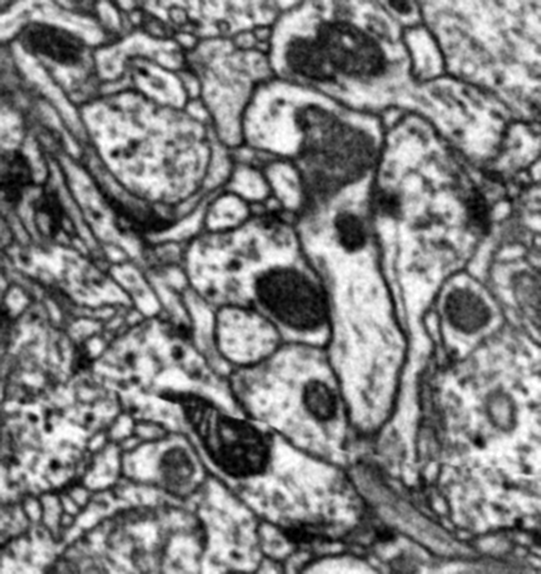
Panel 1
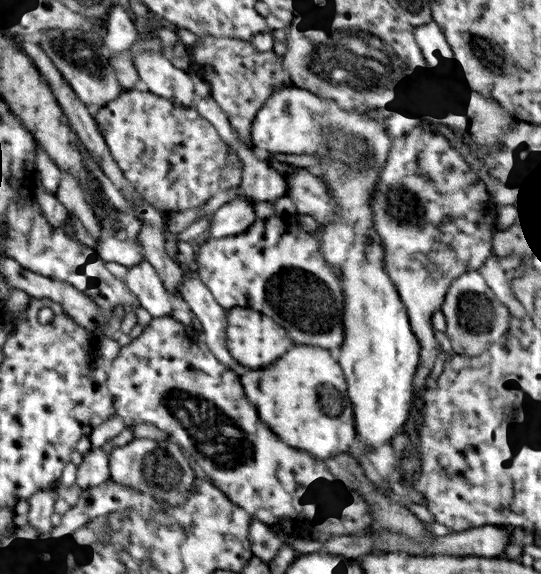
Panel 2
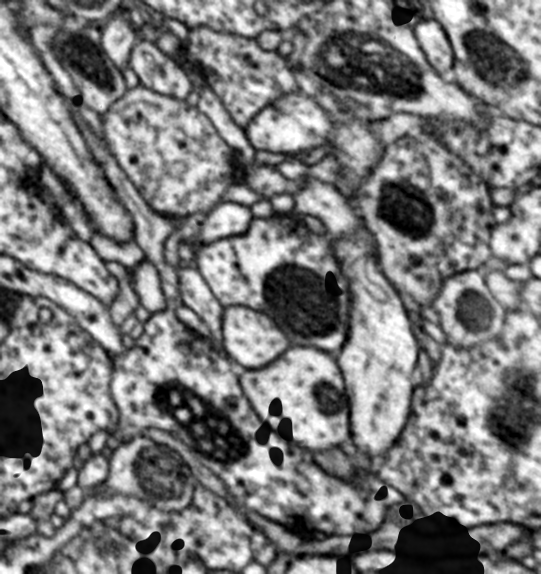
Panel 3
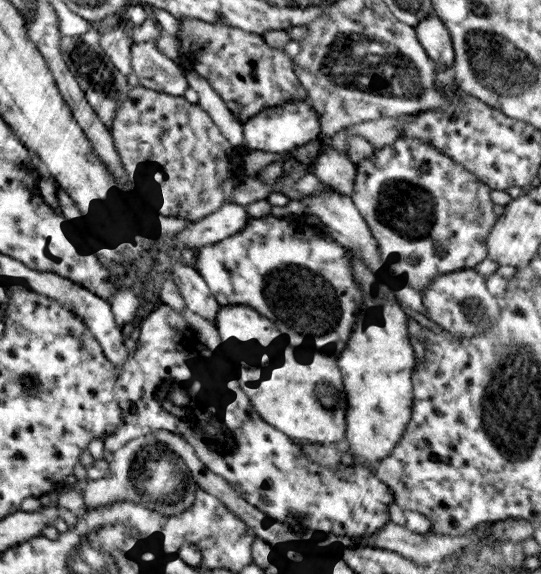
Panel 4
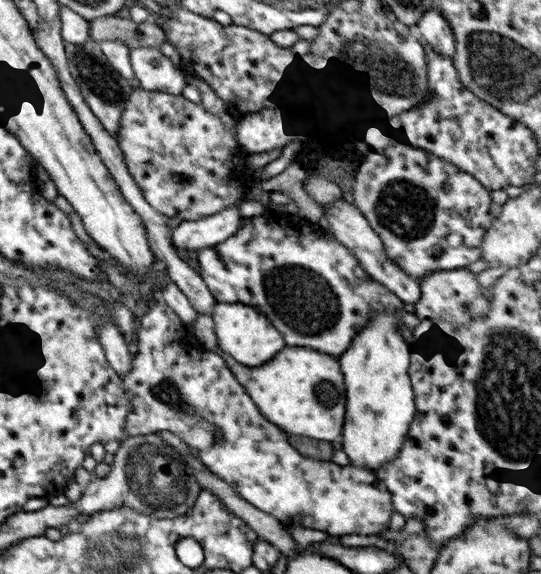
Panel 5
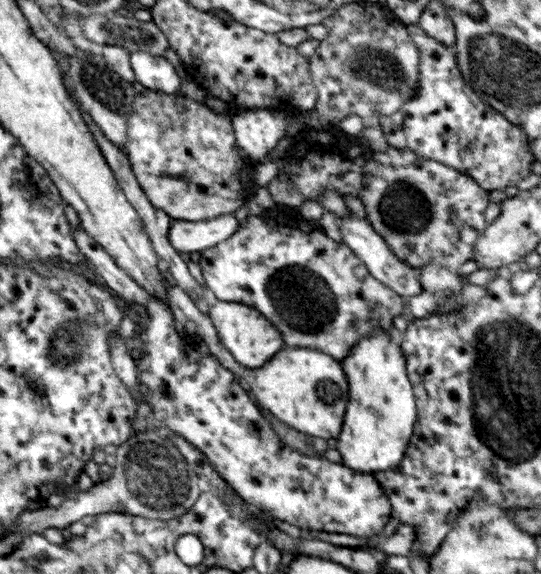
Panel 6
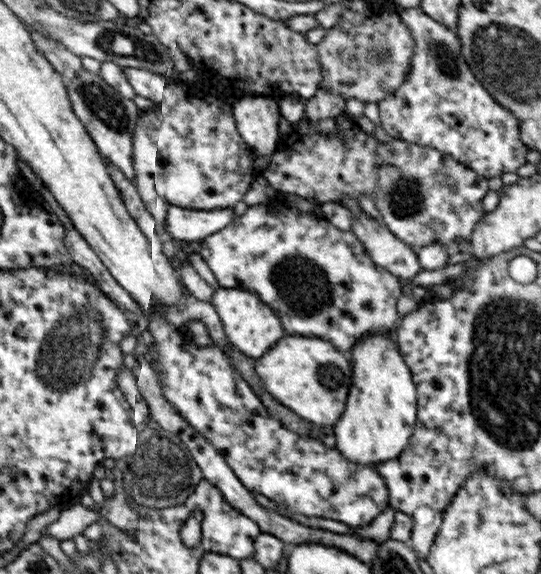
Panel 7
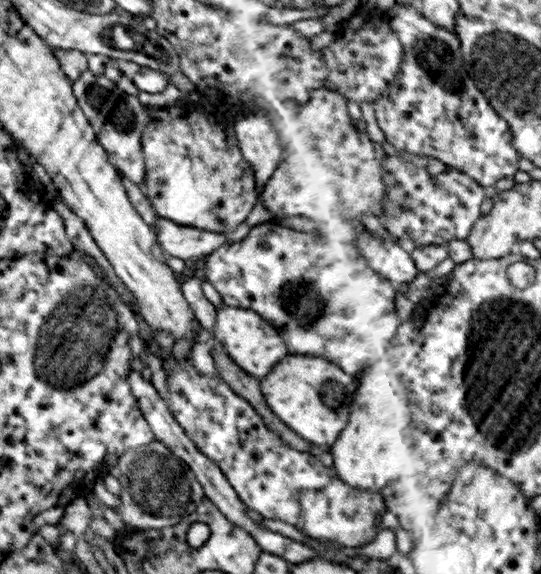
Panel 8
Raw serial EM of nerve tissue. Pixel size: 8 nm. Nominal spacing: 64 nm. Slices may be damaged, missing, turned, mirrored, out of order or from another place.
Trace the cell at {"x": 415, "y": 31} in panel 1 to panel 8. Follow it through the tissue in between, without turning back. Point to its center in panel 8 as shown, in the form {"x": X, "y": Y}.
{"x": 439, "y": 1}

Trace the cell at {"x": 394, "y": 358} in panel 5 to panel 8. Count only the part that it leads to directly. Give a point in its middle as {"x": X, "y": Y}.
{"x": 383, "y": 441}

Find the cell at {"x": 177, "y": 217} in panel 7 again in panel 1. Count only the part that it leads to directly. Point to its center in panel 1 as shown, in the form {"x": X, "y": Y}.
{"x": 228, "y": 212}

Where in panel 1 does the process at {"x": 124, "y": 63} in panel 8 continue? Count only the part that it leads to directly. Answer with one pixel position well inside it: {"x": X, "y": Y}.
{"x": 163, "y": 88}

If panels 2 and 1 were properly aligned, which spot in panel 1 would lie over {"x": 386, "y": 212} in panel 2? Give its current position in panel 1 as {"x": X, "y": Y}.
{"x": 374, "y": 210}

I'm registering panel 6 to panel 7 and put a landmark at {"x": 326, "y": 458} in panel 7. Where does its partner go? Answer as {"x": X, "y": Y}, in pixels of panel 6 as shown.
{"x": 325, "y": 471}

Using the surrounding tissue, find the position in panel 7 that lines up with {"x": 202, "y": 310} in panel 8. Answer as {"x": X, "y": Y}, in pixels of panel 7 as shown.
{"x": 201, "y": 291}

